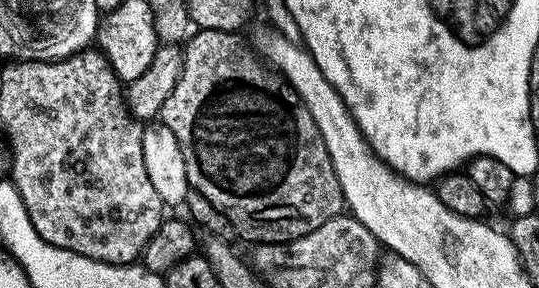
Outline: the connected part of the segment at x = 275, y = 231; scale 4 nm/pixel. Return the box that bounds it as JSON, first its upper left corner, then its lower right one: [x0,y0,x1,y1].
[161,28,345,245]

